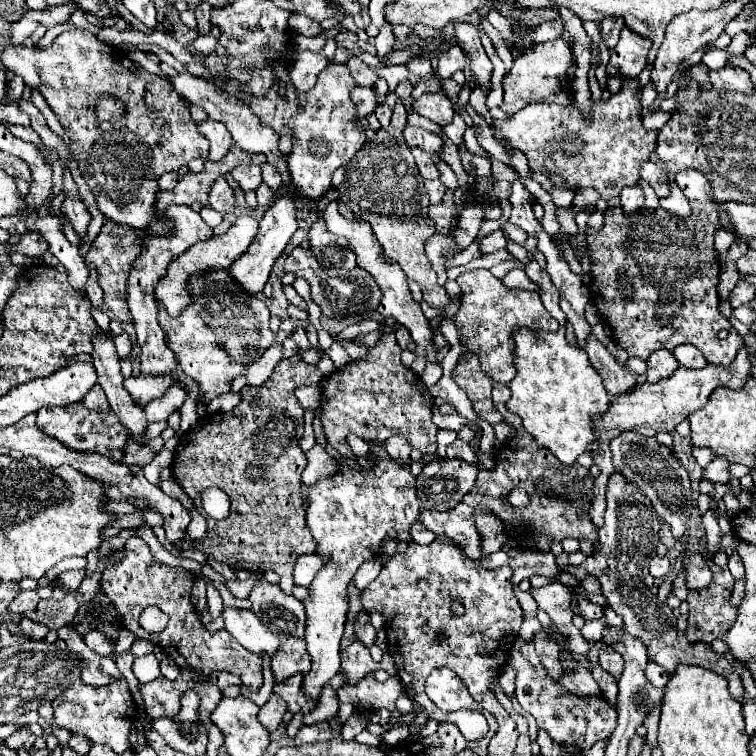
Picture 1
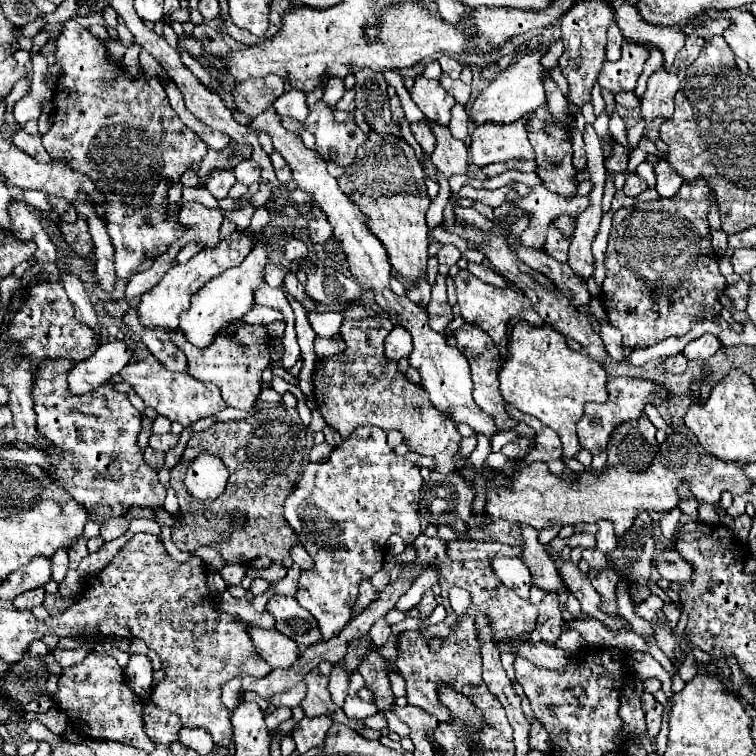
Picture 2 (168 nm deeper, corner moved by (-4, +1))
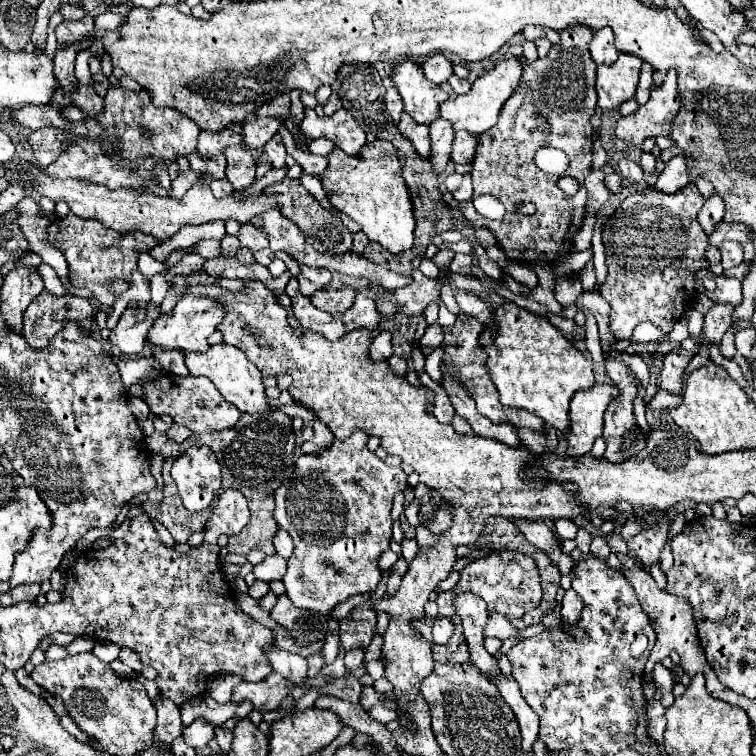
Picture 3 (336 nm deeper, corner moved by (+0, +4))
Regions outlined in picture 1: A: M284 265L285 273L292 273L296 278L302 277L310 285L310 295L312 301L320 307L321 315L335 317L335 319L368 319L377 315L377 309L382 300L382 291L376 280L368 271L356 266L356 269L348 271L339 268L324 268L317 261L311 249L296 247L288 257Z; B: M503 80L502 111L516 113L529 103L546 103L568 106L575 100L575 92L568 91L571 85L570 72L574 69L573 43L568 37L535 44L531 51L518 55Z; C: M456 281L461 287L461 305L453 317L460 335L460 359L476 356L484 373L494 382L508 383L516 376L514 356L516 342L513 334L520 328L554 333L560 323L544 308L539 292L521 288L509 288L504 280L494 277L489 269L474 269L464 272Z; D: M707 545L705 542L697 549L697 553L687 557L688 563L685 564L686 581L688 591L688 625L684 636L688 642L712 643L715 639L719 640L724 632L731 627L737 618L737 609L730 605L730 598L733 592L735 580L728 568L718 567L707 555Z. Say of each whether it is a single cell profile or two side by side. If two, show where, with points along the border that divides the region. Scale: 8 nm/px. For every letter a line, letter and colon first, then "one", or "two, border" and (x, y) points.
A: one
B: one
C: one
D: two, border (698, 552), (710, 567), (712, 578), (705, 588), (689, 590)

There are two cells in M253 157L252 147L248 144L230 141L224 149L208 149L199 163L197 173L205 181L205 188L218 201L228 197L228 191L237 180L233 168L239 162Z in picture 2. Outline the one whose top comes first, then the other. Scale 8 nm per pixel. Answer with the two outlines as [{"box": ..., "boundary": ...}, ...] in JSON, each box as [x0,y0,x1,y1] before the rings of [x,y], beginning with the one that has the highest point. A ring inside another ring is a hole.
[{"box":[197,141,253,180],"boundary":[[[230,141],[224,149],[208,149],[208,153],[199,163],[197,173],[205,180],[213,169],[233,169],[239,162],[253,157],[252,147],[248,144]]]},{"box":[204,169,237,201],"boundary":[[[213,169],[204,181],[205,188],[218,201],[228,197],[230,187],[237,183],[233,169]]]}]

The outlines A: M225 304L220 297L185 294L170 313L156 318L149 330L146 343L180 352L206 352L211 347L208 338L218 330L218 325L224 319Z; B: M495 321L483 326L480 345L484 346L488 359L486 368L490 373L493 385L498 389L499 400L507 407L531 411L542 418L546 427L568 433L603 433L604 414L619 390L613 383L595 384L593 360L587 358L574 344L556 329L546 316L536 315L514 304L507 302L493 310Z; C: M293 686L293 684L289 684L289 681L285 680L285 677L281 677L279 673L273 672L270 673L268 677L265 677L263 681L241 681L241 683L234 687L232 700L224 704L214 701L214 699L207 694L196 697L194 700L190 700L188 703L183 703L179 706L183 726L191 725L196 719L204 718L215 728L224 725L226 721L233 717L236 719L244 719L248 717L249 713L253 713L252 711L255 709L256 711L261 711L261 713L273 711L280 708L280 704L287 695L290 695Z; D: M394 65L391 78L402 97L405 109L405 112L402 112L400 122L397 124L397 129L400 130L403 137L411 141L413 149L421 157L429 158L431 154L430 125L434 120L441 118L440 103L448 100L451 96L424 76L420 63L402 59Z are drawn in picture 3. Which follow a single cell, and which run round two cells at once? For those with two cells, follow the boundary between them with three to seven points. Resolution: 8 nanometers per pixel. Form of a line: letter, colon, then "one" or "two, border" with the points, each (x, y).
A: one
B: two, border (594, 384), (585, 389), (578, 390), (571, 397), (568, 409), (569, 429)
C: two, border (231, 700), (238, 702), (246, 699), (255, 708)
D: two, border (405, 112), (417, 122), (429, 126)

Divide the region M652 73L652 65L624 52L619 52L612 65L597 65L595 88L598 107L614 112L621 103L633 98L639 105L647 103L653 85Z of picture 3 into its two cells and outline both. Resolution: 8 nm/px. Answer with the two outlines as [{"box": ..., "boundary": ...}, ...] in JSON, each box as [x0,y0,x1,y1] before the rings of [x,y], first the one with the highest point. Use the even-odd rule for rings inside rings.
[{"box":[595,52,642,112],"boundary":[[[619,52],[612,65],[597,65],[595,88],[598,107],[614,112],[621,103],[635,98],[642,65],[640,57],[624,52]]]},{"box":[635,63,653,105],"boundary":[[[643,63],[640,74],[638,86],[636,88],[635,99],[638,101],[639,105],[643,105],[648,102],[650,96],[650,88],[653,85],[652,81],[652,65]]]}]

